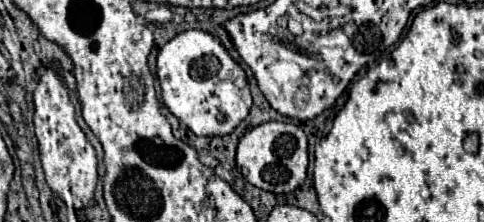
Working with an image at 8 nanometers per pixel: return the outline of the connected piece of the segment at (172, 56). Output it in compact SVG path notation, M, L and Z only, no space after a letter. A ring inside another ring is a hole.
M186 30L174 36L160 48L156 74L168 110L198 136L230 134L250 112L252 94L246 72L210 32Z

